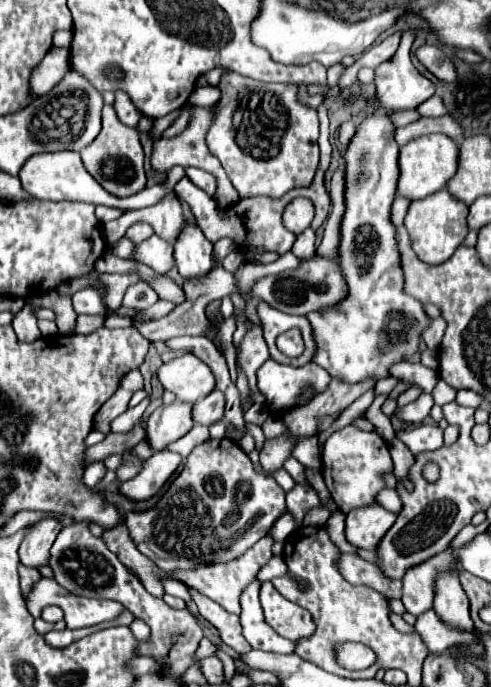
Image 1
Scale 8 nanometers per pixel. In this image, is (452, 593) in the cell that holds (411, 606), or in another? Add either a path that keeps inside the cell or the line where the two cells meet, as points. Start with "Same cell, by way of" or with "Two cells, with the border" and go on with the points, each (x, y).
Two cells, with the border (433, 609), (436, 576), (439, 575), (440, 572), (444, 571)

